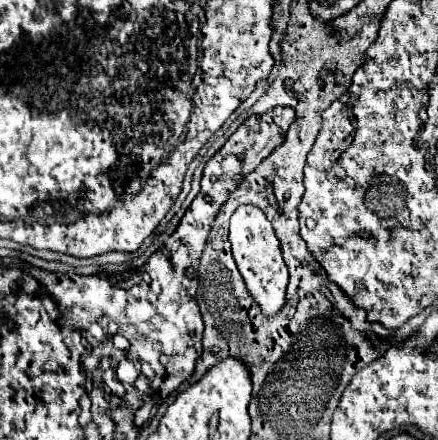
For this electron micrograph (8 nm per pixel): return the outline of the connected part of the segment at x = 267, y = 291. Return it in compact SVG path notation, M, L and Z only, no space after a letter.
M240 205L230 217L230 235L234 261L244 277L244 283L254 299L254 303L262 309L264 315L274 317L286 305L286 287L288 287L288 267L280 253L280 241L274 235L272 223L266 215L254 205Z

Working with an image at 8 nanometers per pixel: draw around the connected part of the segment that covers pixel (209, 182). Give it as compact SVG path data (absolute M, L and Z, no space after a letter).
M274 107L274 109L270 109L270 111L262 113L262 115L254 115L250 121L246 119L246 121L236 129L236 133L226 141L226 145L222 147L222 151L220 151L222 155L221 158L223 158L221 164L214 164L215 167L217 167L214 168L215 170L207 170L207 175L202 175L200 192L210 197L211 201L214 199L214 201L216 201L216 183L214 183L214 176L215 178L232 179L238 187L241 180L243 180L247 174L254 171L254 169L258 167L258 163L260 163L266 155L270 155L270 151L272 151L278 143L282 143L286 131L288 131L288 125L294 121L294 117L296 117L296 111L294 111L292 107Z

